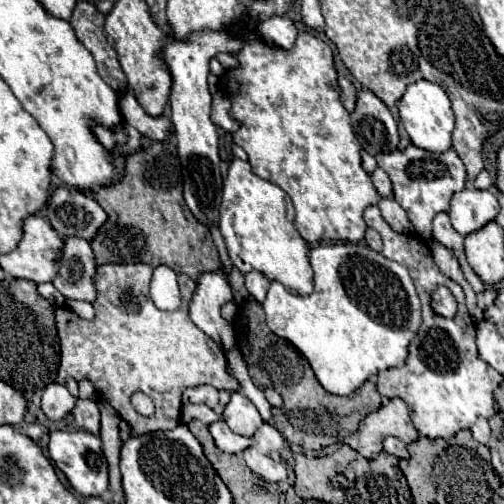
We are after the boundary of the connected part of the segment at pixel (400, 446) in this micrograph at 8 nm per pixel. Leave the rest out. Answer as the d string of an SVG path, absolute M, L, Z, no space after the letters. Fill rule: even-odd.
M387 437L385 443L383 443L383 451L387 451L389 455L395 455L399 459L409 459L409 451L405 447L403 441L395 439L395 437Z

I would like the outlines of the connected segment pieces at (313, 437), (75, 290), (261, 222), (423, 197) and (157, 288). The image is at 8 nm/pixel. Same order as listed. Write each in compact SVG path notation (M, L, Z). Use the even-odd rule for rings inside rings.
M253 299L245 301L235 321L235 331L237 331L235 339L243 359L249 365L251 379L257 379L255 383L259 389L273 387L283 395L283 409L279 409L279 417L273 417L273 419L277 421L275 427L281 431L281 435L289 443L295 443L303 449L321 451L329 445L343 441L347 435L355 433L361 419L365 419L371 411L377 411L381 407L381 395L375 387L375 379L365 381L359 387L359 391L353 393L353 397L351 395L339 397L339 395L327 393L317 381L307 359L289 341L271 333L271 329L265 323L263 307L257 301Z
M75 237L65 239L59 273L53 279L55 289L65 299L79 299L93 303L97 299L97 289L93 283L95 273L97 273L97 263L91 245L85 239L75 239Z
M231 161L229 175L223 183L219 229L233 267L237 267L241 273L259 271L267 279L283 283L291 293L309 295L313 291L309 247L307 241L297 233L293 219L295 209L291 197L279 185L257 177L247 161Z
M409 145L405 151L393 151L393 153L383 153L377 155L377 165L389 175L393 181L393 191L395 191L395 201L407 211L409 221L415 227L415 233L421 239L431 239L431 221L437 213L449 211L449 201L453 193L465 189L467 173L463 167L463 161L459 155L449 149L445 153L431 153L425 149L419 149L415 145Z
M159 265L153 270L149 288L149 297L163 311L175 311L179 307L179 287L177 275L171 267Z

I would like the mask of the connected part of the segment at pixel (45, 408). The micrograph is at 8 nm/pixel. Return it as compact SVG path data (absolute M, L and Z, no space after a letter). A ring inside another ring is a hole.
M51 383L45 387L43 391L43 399L41 399L41 411L45 413L45 417L49 421L59 421L63 419L67 413L73 411L77 397L73 397L65 385L59 383Z

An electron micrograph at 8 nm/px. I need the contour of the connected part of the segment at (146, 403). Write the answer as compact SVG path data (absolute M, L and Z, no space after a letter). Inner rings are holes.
M137 391L131 396L131 402L136 411L143 416L153 415L153 402L143 392Z

